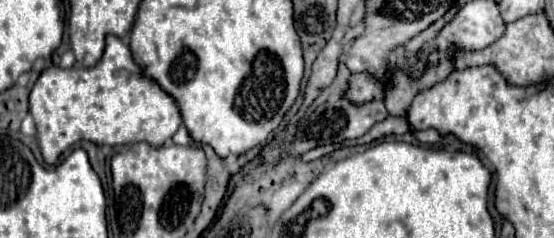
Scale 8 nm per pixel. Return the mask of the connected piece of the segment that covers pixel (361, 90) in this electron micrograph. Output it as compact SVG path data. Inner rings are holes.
M365 72L353 74L351 76L351 88L345 94L345 98L349 98L355 104L363 104L363 102L369 102L373 98L383 98L383 88L377 82L373 82L369 78L369 74L365 74Z

